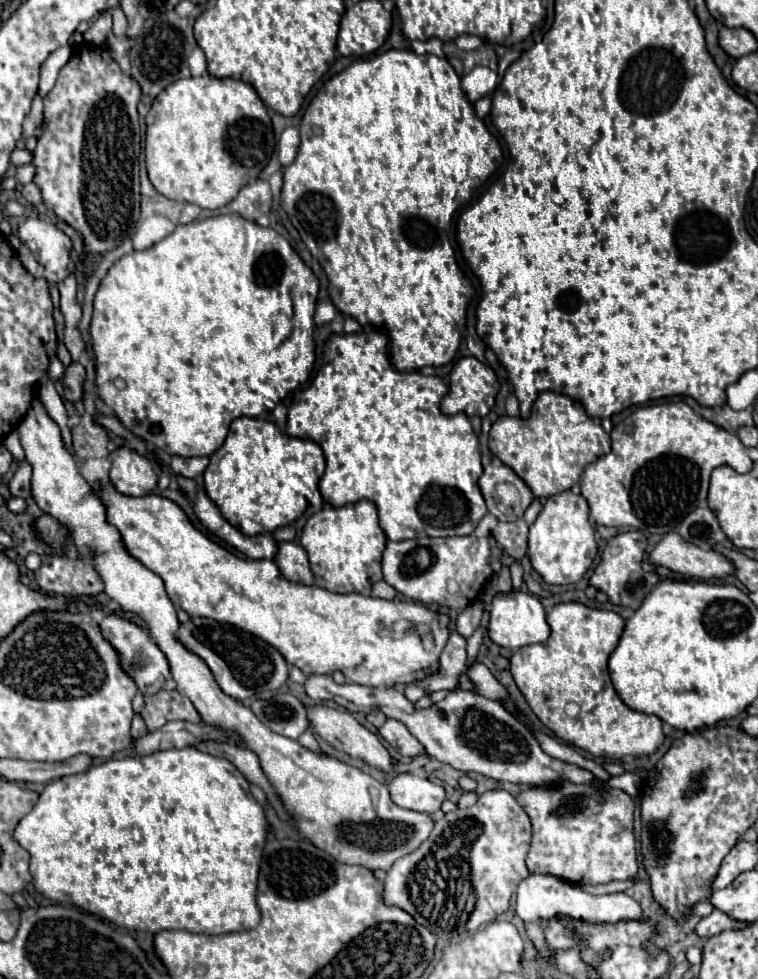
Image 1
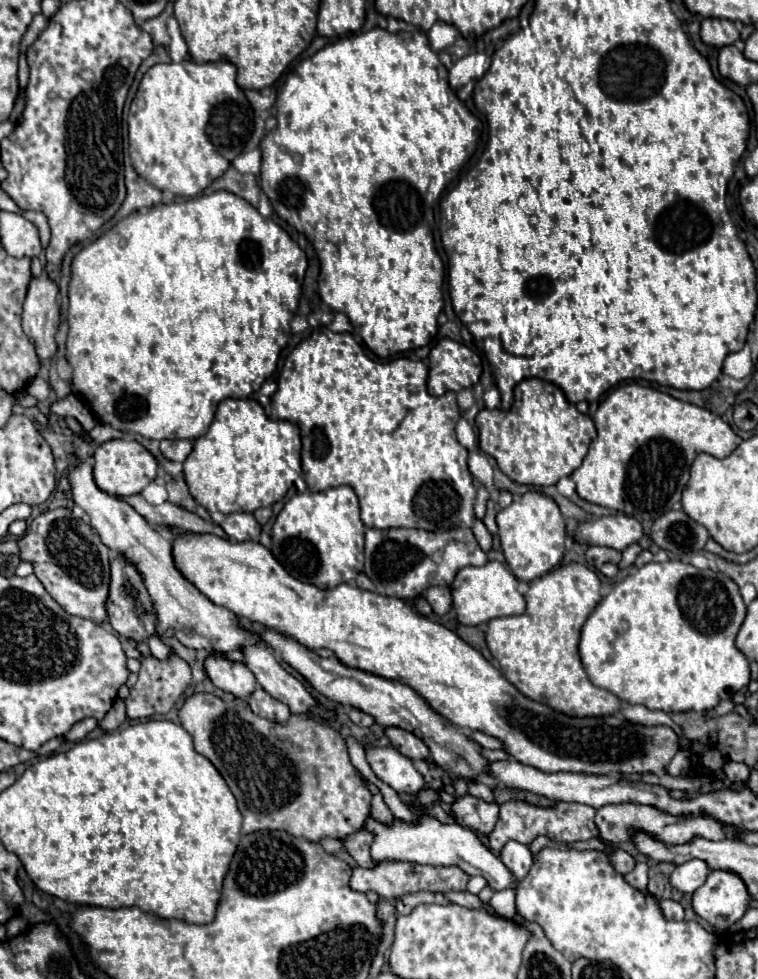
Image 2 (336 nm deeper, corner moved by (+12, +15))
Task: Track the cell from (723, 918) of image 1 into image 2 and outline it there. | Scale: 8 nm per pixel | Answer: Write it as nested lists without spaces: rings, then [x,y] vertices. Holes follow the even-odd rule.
[[[656,898],[656,902],[660,904],[660,910],[662,910],[666,920],[684,920],[684,908],[682,908],[680,902],[676,902],[676,900],[662,900],[662,898]]]

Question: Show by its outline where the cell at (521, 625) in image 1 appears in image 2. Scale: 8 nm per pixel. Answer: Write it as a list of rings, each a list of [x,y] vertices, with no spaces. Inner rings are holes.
[[[490,560],[484,566],[468,566],[468,568],[460,568],[460,572],[456,572],[452,584],[452,608],[456,612],[456,618],[460,624],[466,626],[478,626],[478,624],[486,624],[492,618],[500,618],[500,616],[514,616],[514,614],[522,614],[526,608],[524,596],[518,592],[518,580],[516,576],[508,570],[508,566]]]

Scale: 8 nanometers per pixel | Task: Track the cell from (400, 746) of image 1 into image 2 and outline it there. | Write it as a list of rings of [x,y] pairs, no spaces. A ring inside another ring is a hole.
[[[386,728],[386,736],[388,736],[390,744],[406,758],[410,758],[410,760],[428,760],[430,758],[428,746],[414,734],[410,734],[402,728]]]

